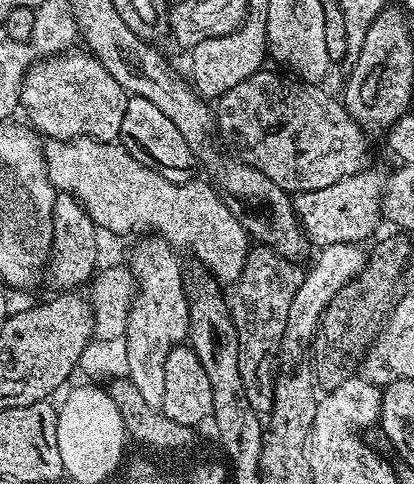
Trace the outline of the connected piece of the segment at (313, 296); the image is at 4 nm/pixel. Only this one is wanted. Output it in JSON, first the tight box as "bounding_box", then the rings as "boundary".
{"bounding_box":[278,242,366,362],"boundary":[[[354,242],[321,246],[318,253],[320,255],[313,260],[312,267],[307,267],[301,286],[290,304],[289,318],[286,320],[278,353],[280,358],[284,357],[288,362],[294,361],[303,350],[305,353],[311,347],[312,338],[318,333],[322,312],[330,304],[330,300],[334,300],[336,293],[346,284],[350,284],[350,280],[354,280],[358,272],[362,272],[366,257],[365,247]]]}

